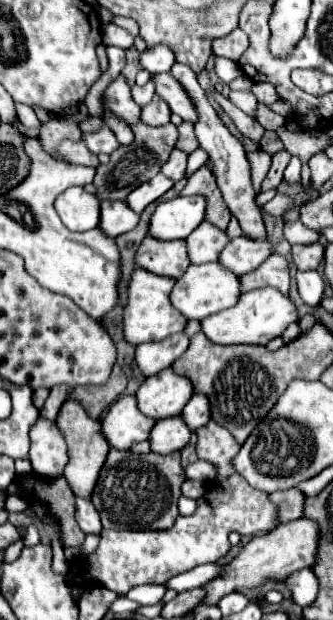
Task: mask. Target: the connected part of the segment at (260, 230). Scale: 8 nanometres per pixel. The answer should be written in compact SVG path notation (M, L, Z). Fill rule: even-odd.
M174 63L174 69L170 73L188 89L190 97L194 97L194 103L198 105L200 119L194 125L195 135L200 141L200 147L208 153L208 163L212 165L212 173L216 175L216 181L218 181L218 187L222 191L222 197L224 197L226 205L230 207L232 215L238 219L244 235L266 237L262 213L260 213L260 207L256 205L256 191L254 191L252 179L250 179L250 163L246 159L246 151L244 151L242 143L228 131L224 121L218 116L214 107L210 105L207 96L204 95L204 91L200 89L200 85L196 81L196 73L190 67L186 67L182 63Z

